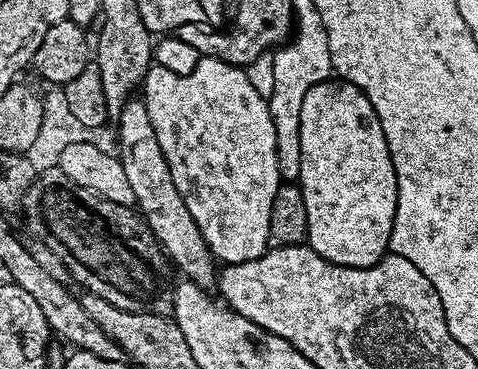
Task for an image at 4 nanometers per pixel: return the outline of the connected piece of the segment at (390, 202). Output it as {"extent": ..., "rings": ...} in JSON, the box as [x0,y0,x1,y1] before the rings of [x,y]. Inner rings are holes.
{"extent":[296,77,398,267],"rings":[[[334,77],[325,83],[312,85],[312,89],[308,89],[308,93],[304,93],[304,105],[300,105],[300,173],[296,182],[302,188],[304,209],[308,209],[308,233],[306,234],[308,246],[316,253],[320,253],[320,257],[324,257],[330,263],[345,267],[374,267],[388,254],[392,225],[396,217],[396,201],[398,200],[396,173],[384,131],[376,117],[376,109],[372,109],[368,97],[356,85]]]}

